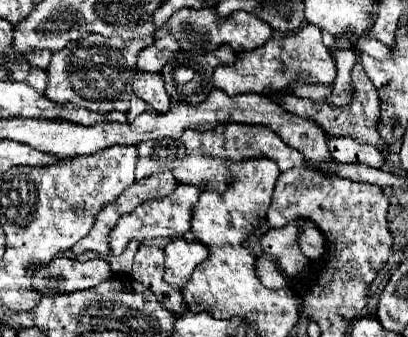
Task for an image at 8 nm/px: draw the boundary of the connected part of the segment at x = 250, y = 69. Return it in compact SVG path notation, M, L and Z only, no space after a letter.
M307 24L295 34L269 38L267 44L255 48L251 52L241 52L231 66L219 66L215 70L215 86L221 88L229 96L237 96L243 92L255 92L263 96L271 96L275 92L285 90L295 80L303 84L325 84L329 86L335 80L335 58L323 46L321 30L313 24Z

